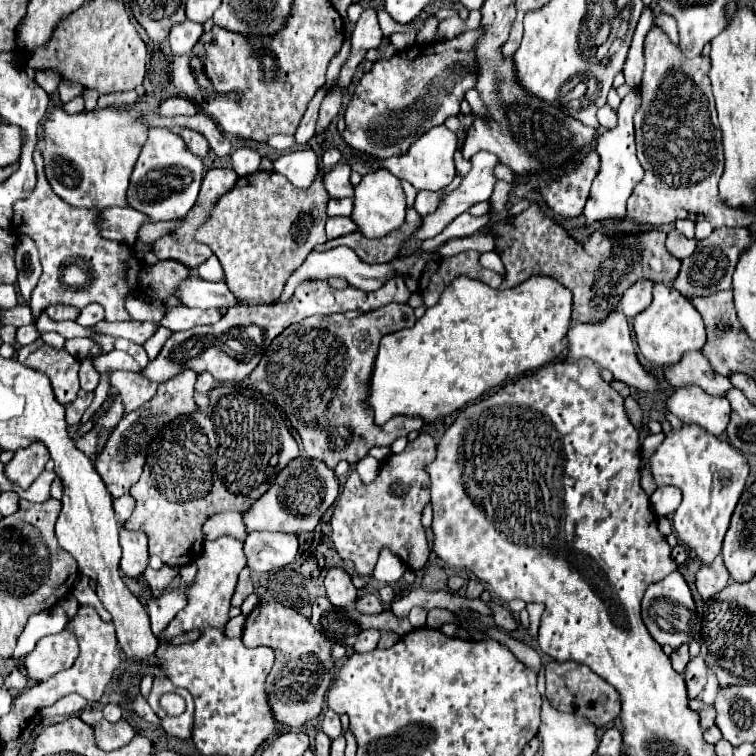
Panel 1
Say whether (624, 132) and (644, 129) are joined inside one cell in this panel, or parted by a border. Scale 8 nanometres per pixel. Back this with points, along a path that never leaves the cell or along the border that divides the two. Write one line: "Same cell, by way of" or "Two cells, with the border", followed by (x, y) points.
Two cells, with the border (636, 186), (644, 177), (643, 166), (637, 157), (634, 126), (635, 113), (639, 111), (642, 105), (642, 95), (640, 90), (638, 90)

